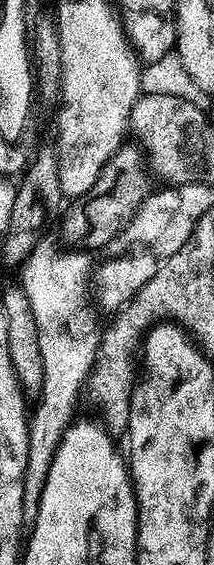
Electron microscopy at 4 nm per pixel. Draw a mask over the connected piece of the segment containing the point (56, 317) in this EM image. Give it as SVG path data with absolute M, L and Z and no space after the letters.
M39 245L21 264L21 271L23 271L21 286L25 297L29 297L29 309L33 309L33 321L37 321L37 337L41 341L41 365L43 366L43 387L37 392L39 404L36 407L34 404L27 424L29 461L23 474L23 484L25 485L23 509L27 513L33 513L39 507L41 489L49 471L53 453L57 449L61 437L76 418L75 406L79 403L79 390L82 387L84 390L85 384L88 382L91 366L95 364L99 349L101 322L99 323L99 315L95 312L94 305L91 304L91 293L93 297L92 256L83 249L71 250L75 251L58 251L55 247Z

